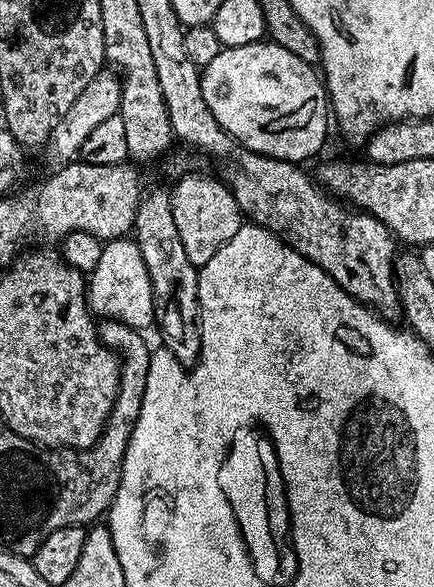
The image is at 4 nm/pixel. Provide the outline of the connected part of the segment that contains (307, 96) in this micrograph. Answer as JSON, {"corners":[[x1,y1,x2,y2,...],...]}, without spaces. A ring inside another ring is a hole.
{"corners":[[270,39,249,43,245,47,220,48,217,59,202,66,199,82,201,95,205,95,209,111,213,111,213,119,221,123,233,140,255,153,276,157,279,161,303,163,306,157,313,156,322,147,327,137,329,98,322,76,312,66,297,59,297,55,285,51,285,47]]}

